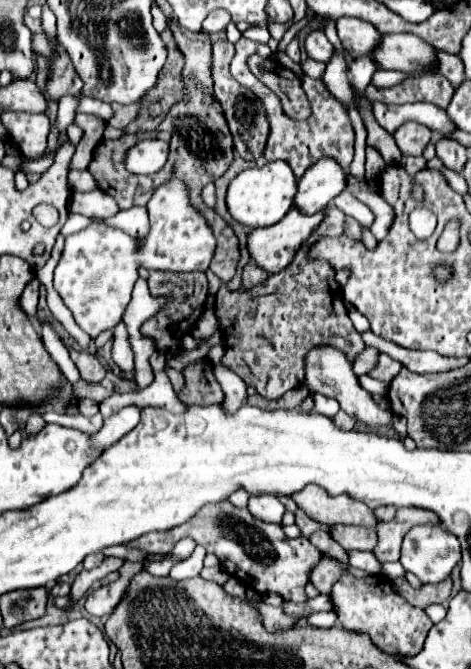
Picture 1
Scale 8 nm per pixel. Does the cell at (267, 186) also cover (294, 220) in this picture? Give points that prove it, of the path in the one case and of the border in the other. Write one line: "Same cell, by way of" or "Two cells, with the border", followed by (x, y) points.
Two cells, with the border (250, 231), (256, 228), (263, 228), (272, 226), (272, 224), (276, 224), (276, 222), (283, 220), (284, 216), (290, 211), (290, 208), (293, 207)

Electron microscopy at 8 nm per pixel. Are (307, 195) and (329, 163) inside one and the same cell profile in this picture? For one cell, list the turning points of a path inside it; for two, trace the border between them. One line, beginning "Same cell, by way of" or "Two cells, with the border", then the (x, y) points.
Same cell, by way of (324, 189)

